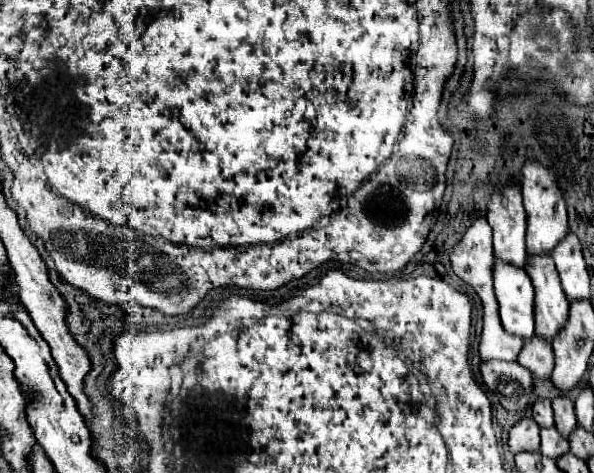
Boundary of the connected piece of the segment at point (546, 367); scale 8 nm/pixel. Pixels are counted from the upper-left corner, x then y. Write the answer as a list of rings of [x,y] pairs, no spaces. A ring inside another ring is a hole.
[[[537,336],[523,344],[523,350],[517,362],[525,366],[535,378],[549,378],[555,366],[555,358],[553,358],[553,350],[549,342],[543,342]]]

